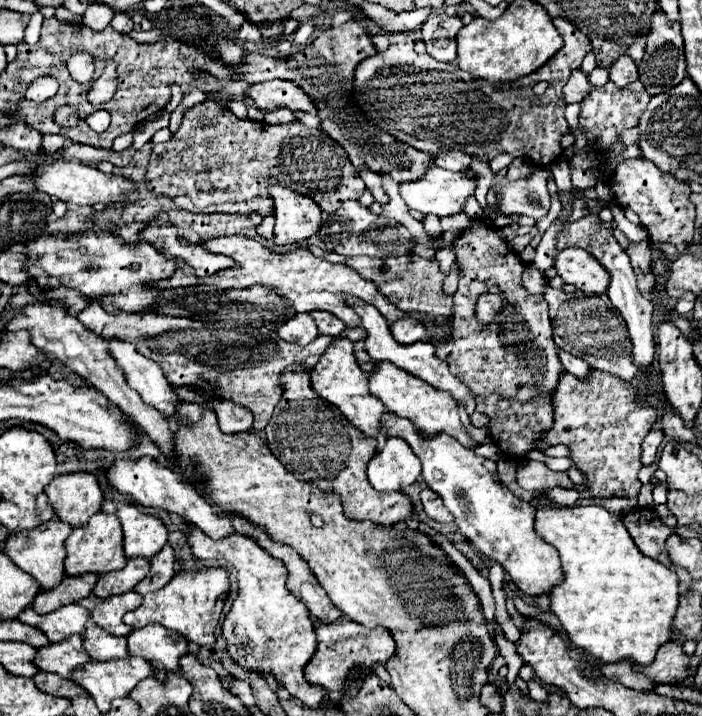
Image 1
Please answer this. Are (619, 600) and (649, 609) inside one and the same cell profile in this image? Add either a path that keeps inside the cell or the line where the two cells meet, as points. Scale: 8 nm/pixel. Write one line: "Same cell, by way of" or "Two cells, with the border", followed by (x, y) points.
Same cell, by way of (632, 608)

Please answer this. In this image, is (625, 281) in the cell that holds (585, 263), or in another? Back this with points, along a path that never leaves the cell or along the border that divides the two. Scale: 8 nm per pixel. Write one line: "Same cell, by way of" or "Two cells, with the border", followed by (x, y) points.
Two cells, with the border (557, 253), (562, 252), (565, 248), (582, 248), (599, 260), (610, 276), (609, 289), (606, 294)

